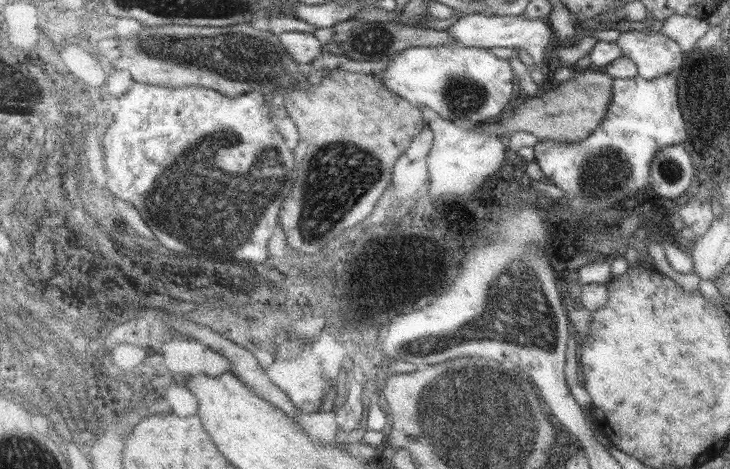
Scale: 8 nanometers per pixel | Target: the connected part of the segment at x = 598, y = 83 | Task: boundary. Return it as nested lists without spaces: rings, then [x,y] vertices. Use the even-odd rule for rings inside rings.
[[[583,70],[575,72],[571,78],[559,82],[556,88],[548,85],[539,97],[523,97],[513,110],[513,114],[503,116],[494,122],[485,122],[482,129],[489,134],[501,136],[514,132],[526,132],[538,140],[549,139],[559,142],[577,142],[587,138],[603,118],[612,97],[612,78],[602,70]]]

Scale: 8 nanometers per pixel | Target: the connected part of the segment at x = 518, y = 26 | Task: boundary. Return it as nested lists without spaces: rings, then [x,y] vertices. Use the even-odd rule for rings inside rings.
[[[481,13],[464,14],[447,31],[464,47],[477,48],[523,48],[531,56],[534,66],[541,68],[543,50],[549,46],[552,28],[546,19],[525,17],[525,15],[486,15]]]

